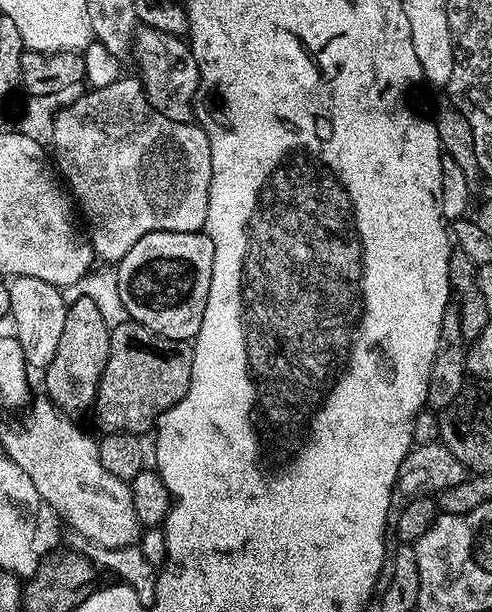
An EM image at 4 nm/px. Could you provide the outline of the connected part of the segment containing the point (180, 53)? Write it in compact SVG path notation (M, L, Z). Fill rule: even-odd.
M139 27L134 31L134 61L138 64L142 86L146 88L148 103L168 119L178 123L195 120L194 102L198 96L200 71L194 52L183 38L168 35L162 29Z

